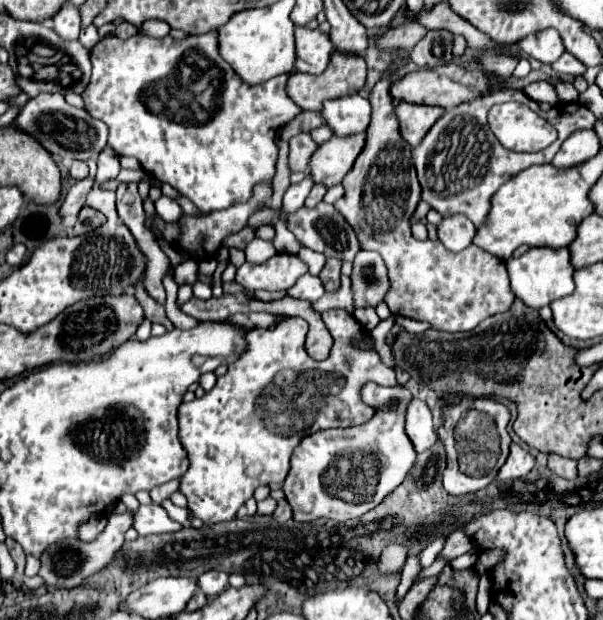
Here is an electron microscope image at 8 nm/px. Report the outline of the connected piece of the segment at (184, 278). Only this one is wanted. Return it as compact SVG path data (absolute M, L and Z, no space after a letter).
M192 258L180 262L180 264L174 268L174 280L176 280L178 284L194 284L194 282L196 282L196 274L198 274L198 264L196 264L196 260L192 260Z

